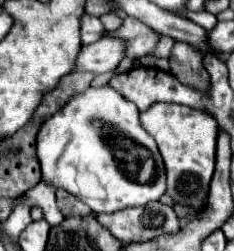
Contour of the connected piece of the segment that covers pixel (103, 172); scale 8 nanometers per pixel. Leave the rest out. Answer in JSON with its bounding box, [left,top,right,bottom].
[37,87,167,213]

